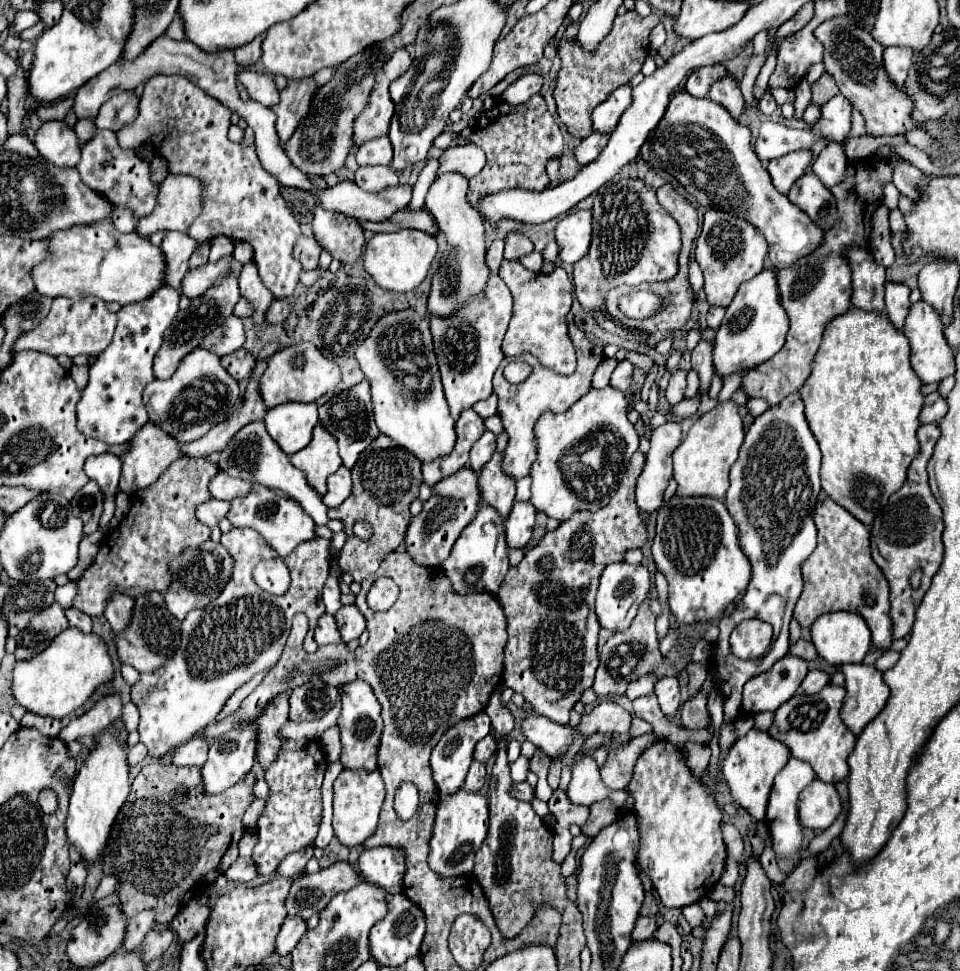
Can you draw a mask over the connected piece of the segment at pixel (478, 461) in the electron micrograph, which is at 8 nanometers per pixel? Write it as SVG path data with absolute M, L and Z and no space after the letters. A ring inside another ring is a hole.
M485 432L471 448L471 458L469 458L469 468L479 472L493 456L495 452L495 434L493 432Z

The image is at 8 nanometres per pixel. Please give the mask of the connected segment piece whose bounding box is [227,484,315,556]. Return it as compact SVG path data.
M253 484L249 490L249 496L241 496L237 500L231 500L231 510L227 512L227 518L233 526L251 526L255 528L263 540L279 554L287 556L293 552L293 548L305 540L311 540L315 536L315 524L313 520L303 512L303 508L289 498L283 498L281 494L273 492L271 488L265 488L261 484Z

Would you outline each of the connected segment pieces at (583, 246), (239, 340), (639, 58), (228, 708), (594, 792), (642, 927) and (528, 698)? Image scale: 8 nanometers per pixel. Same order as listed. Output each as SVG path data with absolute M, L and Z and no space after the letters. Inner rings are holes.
M577 210L555 226L559 260L575 264L585 256L591 242L591 210Z
M229 316L225 320L225 324L215 328L213 332L209 332L201 340L199 346L217 356L225 356L225 354L239 350L243 346L243 342L245 342L245 330L243 330L241 320L237 316Z
M635 10L625 12L623 16L615 18L611 34L601 42L595 54L585 54L581 46L573 42L561 40L559 56L561 56L561 70L557 76L555 88L555 102L561 122L567 126L569 134L575 138L585 138L591 134L591 112L597 104L607 100L607 96L627 84L635 74L641 72L641 66L649 54L649 32L661 22L659 14L649 14L641 18Z
M266 671L256 674L251 681L240 687L226 702L223 713L217 716L217 720L223 719L239 708L241 702L261 683L266 675Z
M587 754L577 756L571 774L573 774L573 778L571 778L571 784L569 784L569 790L567 790L567 798L573 804L591 806L593 802L611 798L617 808L625 805L628 792L605 788L605 784L601 782L601 776L599 776L597 762L593 760L593 756L587 756Z
M639 916L637 922L635 922L635 928L631 932L631 940L633 942L643 942L643 940L653 938L655 928L657 928L657 922L655 922L653 916Z
M635 452L627 464L627 470L609 506L597 512L575 512L569 522L563 522L557 530L547 532L541 538L541 542L525 554L519 566L509 568L497 592L497 600L507 618L507 634L509 634L501 682L505 688L519 692L525 698L525 702L531 704L533 712L545 714L549 720L557 724L569 724L571 710L581 700L583 692L593 686L595 670L599 664L597 658L599 622L587 620L589 616L593 616L591 608L595 604L599 576L605 570L605 566L609 566L611 562L621 562L627 550L641 548L647 540L645 520L635 504L635 482L643 466L645 456L641 452Z

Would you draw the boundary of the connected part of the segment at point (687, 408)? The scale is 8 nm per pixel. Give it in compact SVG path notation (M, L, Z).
M696 394L690 399L684 399L677 406L673 406L667 414L671 414L671 416L675 416L675 418L685 418L691 416L691 414L695 414L699 404L701 402L702 395Z

